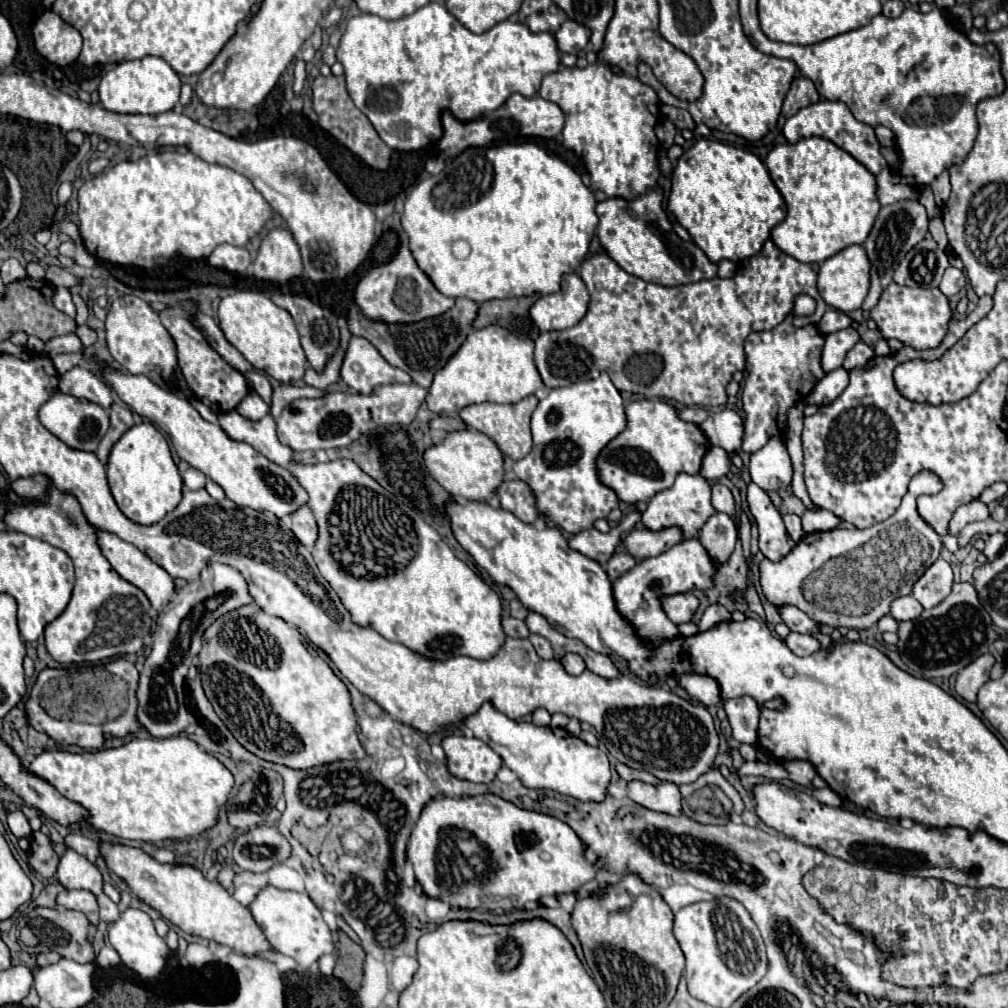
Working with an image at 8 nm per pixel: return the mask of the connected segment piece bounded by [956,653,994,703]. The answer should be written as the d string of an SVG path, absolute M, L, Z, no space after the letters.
M986 653L982 657L978 657L976 661L972 661L968 667L964 667L956 679L956 693L964 701L974 703L978 689L990 679L992 665L994 665L994 657L990 653Z

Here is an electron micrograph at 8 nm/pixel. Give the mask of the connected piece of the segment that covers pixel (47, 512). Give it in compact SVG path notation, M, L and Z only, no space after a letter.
M46 475L16 479L10 483L10 491L20 497L20 501L6 501L4 523L14 531L38 537L66 551L74 563L76 581L72 599L62 615L44 629L46 649L52 659L58 663L84 663L138 653L152 625L148 615L150 601L144 591L122 579L102 555L96 527L84 517L78 499L56 489Z

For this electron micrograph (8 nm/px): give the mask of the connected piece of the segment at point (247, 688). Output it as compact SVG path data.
M254 603L224 613L206 629L198 659L202 687L216 715L226 723L238 743L260 759L282 763L292 769L310 769L336 759L364 757L364 747L356 735L356 713L346 685L306 639L280 617L266 615Z

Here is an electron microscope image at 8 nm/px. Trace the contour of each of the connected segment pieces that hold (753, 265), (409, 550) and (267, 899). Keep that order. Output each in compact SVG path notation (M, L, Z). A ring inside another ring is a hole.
M770 239L758 255L738 263L734 277L714 277L680 287L662 287L642 281L626 273L606 253L592 255L580 267L580 277L590 293L588 313L570 329L540 333L534 349L536 369L548 389L598 379L605 373L599 372L598 367L610 375L618 391L640 393L648 399L672 399L682 405L726 405L726 385L732 381L734 371L744 371L744 341L752 331L766 331L780 325L794 311L794 299L802 293L816 299L816 311L806 317L796 315L794 325L804 327L822 319L828 305L818 295L816 275L816 263L796 261ZM578 347L590 353L588 370L585 370L585 361L580 370ZM644 353L652 353L660 361L630 365L632 357ZM588 372L591 378L584 379Z
M230 411L218 415L218 421L234 441L252 445L258 453L290 471L306 489L308 505L318 521L318 541L312 557L356 625L372 627L388 641L402 643L432 661L446 661L454 655L490 659L498 653L506 639L500 625L500 597L452 553L412 507L378 485L350 459L326 463L296 461L294 451L278 441L276 421L270 413L262 421L250 421ZM332 515L346 515L348 525L360 525L360 559L364 563L370 561L372 567L366 575L354 577L352 573L342 573L342 567L334 561L330 551Z
M266 885L254 901L248 905L254 921L262 929L268 943L284 953L290 955L298 965L308 969L314 961L318 961L320 955L334 951L334 935L330 927L324 923L320 909L312 903L312 899L306 893L298 891L282 891L272 885Z

